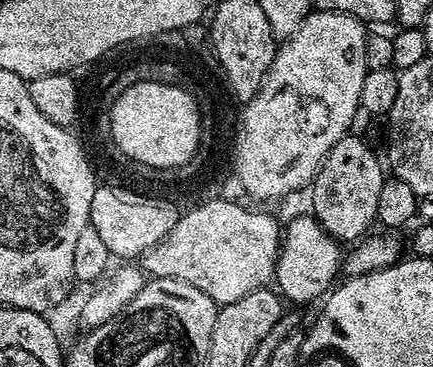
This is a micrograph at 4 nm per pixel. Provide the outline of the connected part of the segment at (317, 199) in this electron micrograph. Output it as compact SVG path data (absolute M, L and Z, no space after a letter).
M354 136L337 140L311 181L310 213L319 222L320 228L336 242L354 244L370 231L367 229L371 225L376 225L377 203L384 181L385 166L380 155L378 158L361 139Z

